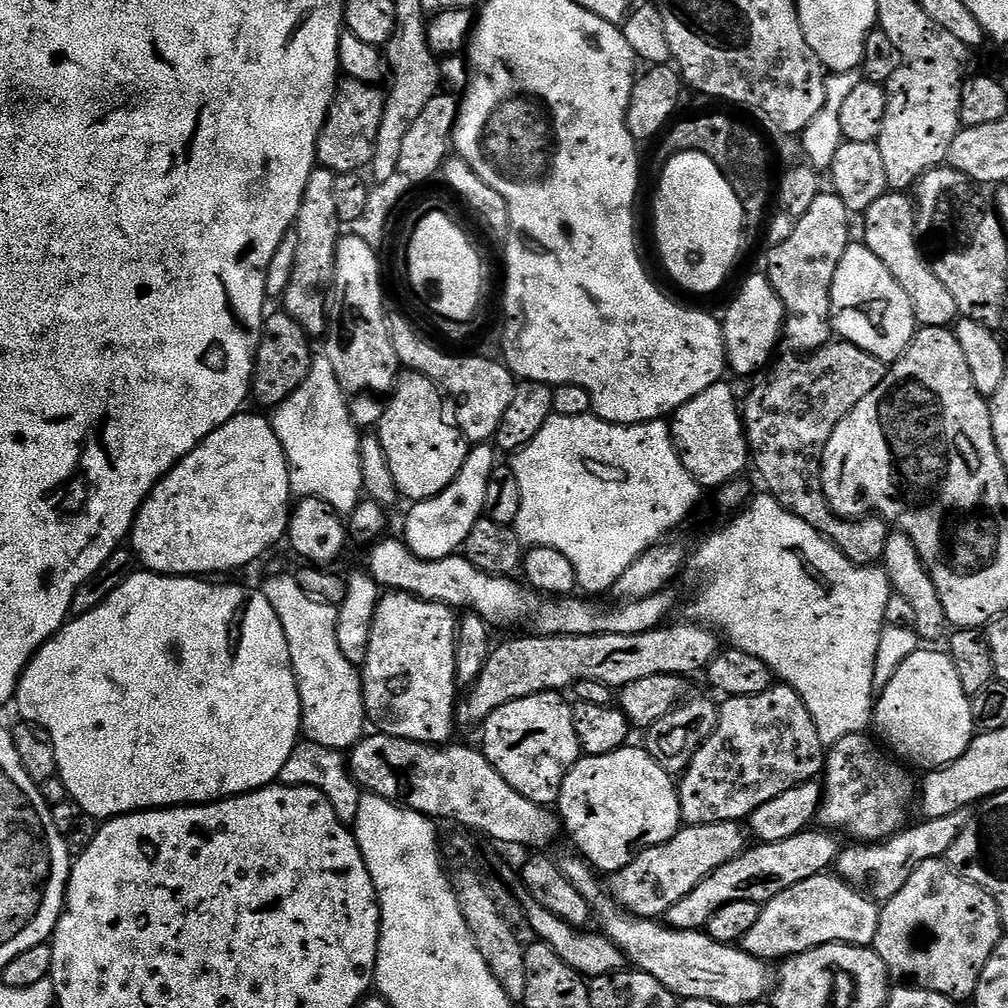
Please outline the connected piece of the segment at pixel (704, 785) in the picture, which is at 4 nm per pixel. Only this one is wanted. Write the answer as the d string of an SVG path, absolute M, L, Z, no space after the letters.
M776 682L773 683L770 690L766 690L762 694L754 694L753 696L729 696L723 703L719 705L720 717L716 723L716 729L710 734L710 738L706 738L706 742L700 745L700 749L694 754L690 766L682 773L678 780L680 819L685 825L730 822L731 820L737 822L747 821L748 817L754 814L754 810L758 810L758 806L772 801L773 798L778 798L778 794L786 794L786 790L794 790L794 786L805 784L808 780L816 780L824 770L826 749L822 738L818 738L818 726L814 722L810 710L806 710L806 702L802 702L800 695L789 684Z

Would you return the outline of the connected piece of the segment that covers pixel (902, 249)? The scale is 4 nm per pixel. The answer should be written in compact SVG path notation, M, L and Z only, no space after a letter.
M889 190L882 198L878 198L878 202L874 202L874 206L863 212L862 220L864 220L862 242L871 252L878 254L886 270L894 274L898 286L906 290L916 315L917 325L920 328L947 328L955 325L958 313L954 306L954 297L948 293L946 286L942 286L942 282L938 282L918 243L915 203L905 193Z

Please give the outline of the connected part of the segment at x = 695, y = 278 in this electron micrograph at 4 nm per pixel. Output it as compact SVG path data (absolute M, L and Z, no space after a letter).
M683 152L663 161L652 220L656 223L656 248L666 271L688 292L716 292L740 256L746 217L740 196L706 154Z

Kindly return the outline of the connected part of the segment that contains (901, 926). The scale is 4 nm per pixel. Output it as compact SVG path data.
M941 858L922 862L922 866L910 874L910 882L906 882L894 898L883 901L874 947L893 981L908 986L919 985L951 1000L963 1002L967 996L968 999L975 997L982 970L986 962L990 962L990 954L994 954L1001 935L1000 911L994 898L982 886L953 872L947 859Z

